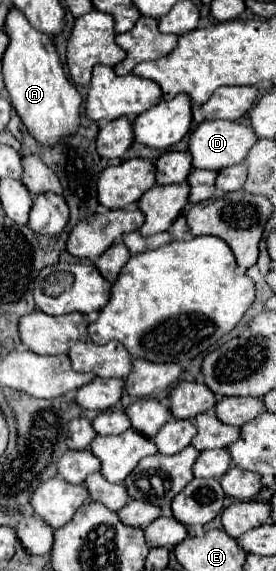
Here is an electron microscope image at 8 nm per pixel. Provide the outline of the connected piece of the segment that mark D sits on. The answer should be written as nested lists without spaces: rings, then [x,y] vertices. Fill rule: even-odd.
[[[205,121],[193,131],[189,141],[193,167],[219,171],[243,163],[255,141],[257,135],[245,123]]]

